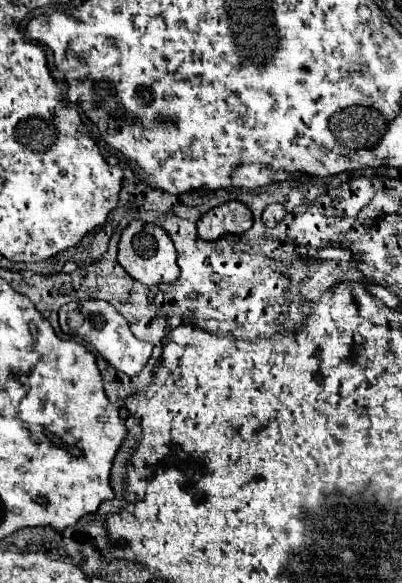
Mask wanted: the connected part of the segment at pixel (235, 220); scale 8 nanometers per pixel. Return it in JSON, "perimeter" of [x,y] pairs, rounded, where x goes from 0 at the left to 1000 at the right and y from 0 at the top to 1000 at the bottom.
{"perimeter":[[[560,346],[520,360],[495,381],[490,395],[505,412],[540,412],[555,401],[604,401],[624,391],[624,360],[600,346]]]}

